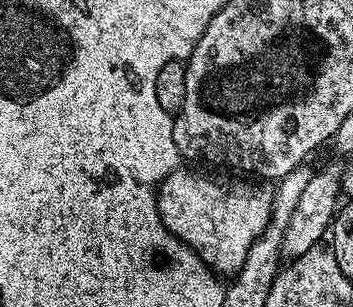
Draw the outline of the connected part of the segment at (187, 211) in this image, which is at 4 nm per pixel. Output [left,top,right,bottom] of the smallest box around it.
[158,166,274,278]

